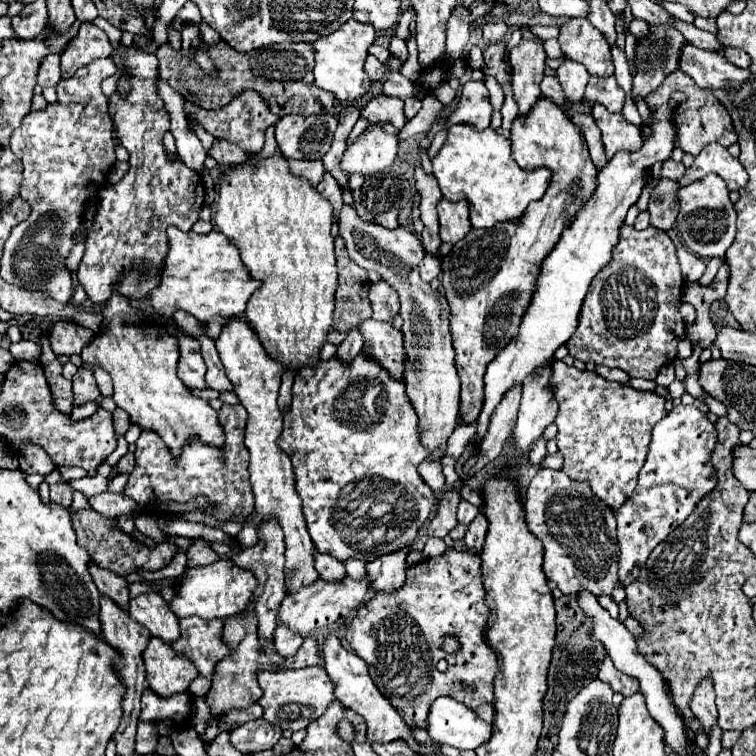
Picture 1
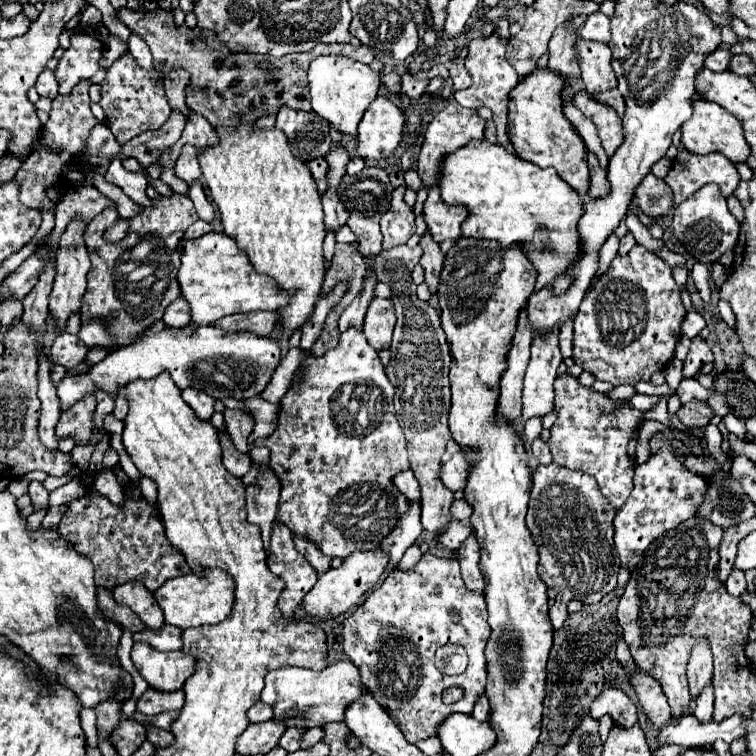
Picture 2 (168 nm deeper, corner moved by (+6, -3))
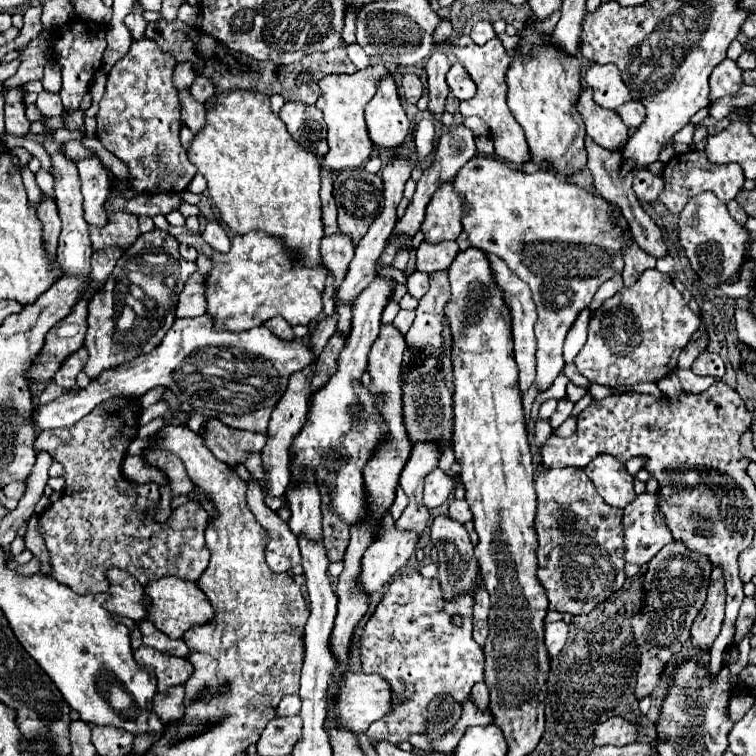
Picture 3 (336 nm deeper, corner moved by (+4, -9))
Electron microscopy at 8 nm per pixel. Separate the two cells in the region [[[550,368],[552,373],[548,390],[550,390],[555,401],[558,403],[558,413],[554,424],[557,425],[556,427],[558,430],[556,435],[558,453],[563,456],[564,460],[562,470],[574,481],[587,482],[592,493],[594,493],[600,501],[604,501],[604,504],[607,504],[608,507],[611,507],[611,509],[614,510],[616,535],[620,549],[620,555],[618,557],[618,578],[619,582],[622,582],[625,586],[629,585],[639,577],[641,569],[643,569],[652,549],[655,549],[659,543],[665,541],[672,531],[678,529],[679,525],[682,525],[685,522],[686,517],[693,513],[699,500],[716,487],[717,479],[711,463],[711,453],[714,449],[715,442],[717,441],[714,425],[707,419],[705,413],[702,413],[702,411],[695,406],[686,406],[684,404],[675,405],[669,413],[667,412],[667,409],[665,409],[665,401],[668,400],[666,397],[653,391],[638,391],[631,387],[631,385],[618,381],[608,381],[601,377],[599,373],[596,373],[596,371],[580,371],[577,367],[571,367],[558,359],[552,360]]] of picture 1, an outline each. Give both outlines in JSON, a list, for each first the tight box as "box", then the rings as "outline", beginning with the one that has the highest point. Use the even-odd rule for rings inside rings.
[{"box":[548,359,668,510],"outline":[[[554,359],[550,364],[551,368],[551,377],[550,377],[550,387],[548,390],[552,393],[555,401],[558,403],[558,413],[555,418],[554,424],[557,425],[558,433],[556,435],[558,453],[563,456],[564,465],[562,467],[563,472],[572,480],[577,482],[587,482],[588,486],[591,488],[592,493],[595,494],[600,501],[604,501],[604,504],[607,504],[608,507],[611,507],[613,510],[617,510],[620,505],[623,505],[631,494],[634,493],[635,486],[638,482],[639,472],[643,468],[646,457],[648,455],[648,445],[651,442],[652,429],[663,418],[667,415],[667,409],[665,409],[665,401],[668,399],[663,397],[653,391],[638,391],[637,389],[631,387],[618,381],[608,381],[596,373],[596,371],[580,371],[577,367],[569,366],[566,363],[563,363],[562,360]]]},{"box":[614,404,717,586],"outline":[[[684,404],[675,405],[671,409],[670,413],[667,412],[665,418],[663,418],[662,421],[659,421],[652,429],[651,442],[648,445],[648,455],[646,457],[645,463],[643,464],[643,468],[641,468],[641,471],[639,472],[638,482],[635,486],[634,493],[631,494],[631,497],[629,497],[629,499],[627,499],[623,505],[620,505],[617,510],[614,510],[614,517],[616,520],[616,535],[620,549],[620,555],[618,557],[618,578],[619,582],[622,582],[625,584],[625,586],[631,584],[637,577],[639,577],[641,569],[643,569],[643,566],[645,565],[647,558],[649,558],[649,554],[651,554],[652,549],[655,549],[659,543],[665,541],[672,531],[678,529],[679,525],[682,525],[685,522],[686,517],[693,513],[699,500],[701,500],[706,493],[710,493],[710,491],[716,487],[717,479],[715,477],[714,469],[712,468],[711,463],[711,453],[714,449],[716,441],[717,435],[714,425],[709,419],[707,419],[705,413],[702,413],[702,411],[700,411],[700,409],[696,408],[695,406],[686,406]]]}]

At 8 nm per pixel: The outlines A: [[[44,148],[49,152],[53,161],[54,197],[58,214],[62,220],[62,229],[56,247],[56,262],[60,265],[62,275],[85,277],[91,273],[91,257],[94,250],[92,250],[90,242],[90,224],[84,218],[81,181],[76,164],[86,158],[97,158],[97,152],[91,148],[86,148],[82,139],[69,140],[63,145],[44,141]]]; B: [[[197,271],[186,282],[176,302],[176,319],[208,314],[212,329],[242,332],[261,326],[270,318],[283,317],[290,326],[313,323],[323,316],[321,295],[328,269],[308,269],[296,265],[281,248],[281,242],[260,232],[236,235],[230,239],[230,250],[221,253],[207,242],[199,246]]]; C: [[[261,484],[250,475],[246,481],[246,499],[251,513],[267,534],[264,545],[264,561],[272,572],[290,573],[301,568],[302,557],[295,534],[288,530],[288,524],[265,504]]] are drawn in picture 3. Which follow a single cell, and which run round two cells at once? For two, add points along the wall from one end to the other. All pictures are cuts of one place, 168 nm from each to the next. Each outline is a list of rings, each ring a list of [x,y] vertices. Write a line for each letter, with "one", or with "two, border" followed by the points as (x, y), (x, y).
A: two, border (62, 145), (60, 152), (75, 165)
B: two, border (199, 253), (203, 253), (211, 263), (203, 276), (203, 298), (206, 313)
C: one

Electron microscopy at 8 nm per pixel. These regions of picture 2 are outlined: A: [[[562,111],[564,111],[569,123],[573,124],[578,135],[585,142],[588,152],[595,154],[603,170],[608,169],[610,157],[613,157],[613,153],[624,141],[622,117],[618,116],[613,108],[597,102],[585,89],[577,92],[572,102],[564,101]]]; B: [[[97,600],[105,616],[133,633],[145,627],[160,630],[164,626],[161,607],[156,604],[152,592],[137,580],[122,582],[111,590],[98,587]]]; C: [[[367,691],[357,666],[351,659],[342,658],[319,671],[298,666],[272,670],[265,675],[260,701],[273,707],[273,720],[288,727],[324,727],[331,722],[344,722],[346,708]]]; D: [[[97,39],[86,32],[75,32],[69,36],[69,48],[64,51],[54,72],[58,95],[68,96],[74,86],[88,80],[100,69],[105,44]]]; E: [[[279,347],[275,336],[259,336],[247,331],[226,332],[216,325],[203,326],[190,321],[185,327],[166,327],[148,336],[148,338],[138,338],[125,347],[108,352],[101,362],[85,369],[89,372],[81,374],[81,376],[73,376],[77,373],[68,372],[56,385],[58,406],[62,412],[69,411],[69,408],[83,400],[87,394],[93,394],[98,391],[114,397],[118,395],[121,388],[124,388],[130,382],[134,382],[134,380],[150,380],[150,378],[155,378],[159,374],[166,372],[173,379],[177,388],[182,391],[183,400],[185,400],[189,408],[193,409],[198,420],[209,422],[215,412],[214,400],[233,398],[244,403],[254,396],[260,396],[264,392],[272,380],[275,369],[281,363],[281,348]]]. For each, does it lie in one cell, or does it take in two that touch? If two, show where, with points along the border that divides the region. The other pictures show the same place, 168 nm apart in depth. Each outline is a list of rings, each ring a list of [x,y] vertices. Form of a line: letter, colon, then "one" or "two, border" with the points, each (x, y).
A: two, border (571, 103), (596, 127), (601, 147), (609, 157)
B: two, border (111, 590), (112, 597), (117, 602), (127, 606), (145, 626)
C: one
D: one
E: two, border (182, 391), (187, 387), (192, 387), (204, 391), (214, 399)

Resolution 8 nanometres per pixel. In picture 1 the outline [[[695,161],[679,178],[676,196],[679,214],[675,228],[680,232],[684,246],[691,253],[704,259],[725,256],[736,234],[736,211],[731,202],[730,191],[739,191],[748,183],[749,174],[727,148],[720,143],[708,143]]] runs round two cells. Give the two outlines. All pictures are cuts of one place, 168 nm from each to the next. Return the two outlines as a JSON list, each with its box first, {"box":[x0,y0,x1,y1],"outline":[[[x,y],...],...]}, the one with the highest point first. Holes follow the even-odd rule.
[{"box":[678,143,749,192],"outline":[[[708,143],[694,158],[693,164],[685,170],[683,177],[679,178],[678,185],[690,185],[693,181],[698,181],[709,173],[722,177],[729,192],[738,192],[748,183],[749,174],[741,165],[739,158],[735,159],[720,143]]]},{"box":[675,173,736,259],"outline":[[[709,173],[690,185],[680,186],[676,191],[679,214],[675,228],[689,252],[704,259],[725,256],[736,234],[736,211],[729,193],[725,181],[715,173]]]}]

